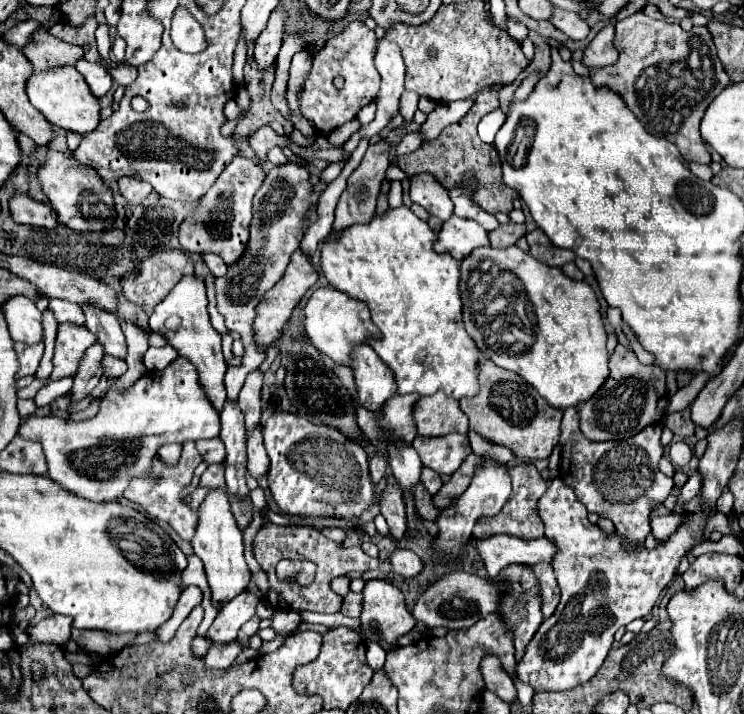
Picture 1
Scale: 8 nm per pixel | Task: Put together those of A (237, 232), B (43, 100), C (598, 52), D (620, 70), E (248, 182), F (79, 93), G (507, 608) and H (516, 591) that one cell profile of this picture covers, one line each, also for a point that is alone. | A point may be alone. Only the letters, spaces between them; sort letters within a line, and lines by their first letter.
A E
B F
C
D
G H

